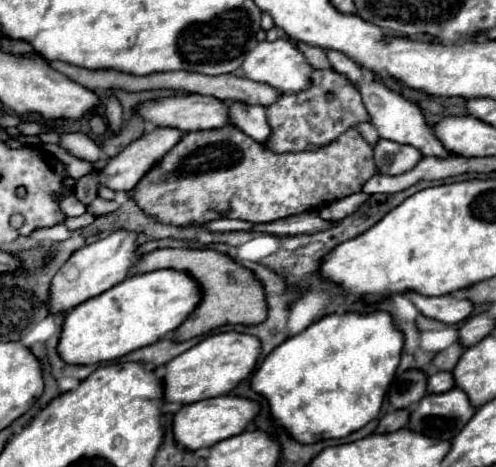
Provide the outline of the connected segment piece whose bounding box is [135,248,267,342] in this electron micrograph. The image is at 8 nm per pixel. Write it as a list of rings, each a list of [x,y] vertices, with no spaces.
[[[165,248],[165,250],[155,250],[149,254],[143,254],[137,260],[137,272],[135,274],[147,274],[153,270],[163,270],[163,268],[173,268],[179,272],[187,272],[191,278],[201,288],[201,302],[197,308],[187,316],[187,320],[175,330],[173,342],[183,342],[195,336],[203,336],[215,328],[221,328],[225,324],[245,324],[245,326],[255,326],[261,324],[267,318],[267,306],[265,306],[265,294],[263,286],[255,280],[255,276],[233,262],[225,254],[217,254],[213,250],[187,250],[187,248]]]

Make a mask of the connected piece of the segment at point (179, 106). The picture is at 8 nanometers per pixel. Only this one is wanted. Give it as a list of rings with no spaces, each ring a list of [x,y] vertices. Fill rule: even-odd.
[[[189,94],[189,96],[171,96],[163,100],[153,100],[145,102],[139,106],[139,116],[143,120],[153,122],[155,126],[161,128],[177,128],[181,132],[191,132],[191,130],[215,130],[215,128],[225,128],[231,124],[231,114],[229,106],[213,96],[201,96],[201,94]]]

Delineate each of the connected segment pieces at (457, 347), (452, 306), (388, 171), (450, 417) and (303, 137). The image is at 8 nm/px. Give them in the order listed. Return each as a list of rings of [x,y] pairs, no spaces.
[[[451,344],[449,348],[445,348],[445,350],[441,350],[441,352],[437,352],[435,354],[435,358],[433,358],[433,366],[441,372],[441,370],[453,370],[453,366],[457,364],[457,360],[459,360],[459,356],[463,354],[463,348],[461,348],[461,344]]]
[[[407,292],[405,294],[423,316],[427,318],[435,318],[439,322],[445,324],[459,324],[463,320],[467,320],[473,312],[473,302],[471,300],[459,300],[455,296],[435,296],[435,298],[427,298],[421,294],[413,294]]]
[[[379,140],[373,148],[373,160],[379,174],[397,176],[409,172],[421,160],[421,154],[413,146],[403,146],[391,140]]]
[[[451,388],[443,394],[423,396],[409,414],[407,430],[437,440],[451,440],[475,414],[463,390]]]
[[[315,70],[313,86],[303,92],[287,92],[275,104],[267,106],[267,120],[273,128],[271,138],[265,142],[275,152],[301,152],[315,150],[333,142],[341,132],[359,122],[369,120],[361,96],[343,74],[335,70]]]

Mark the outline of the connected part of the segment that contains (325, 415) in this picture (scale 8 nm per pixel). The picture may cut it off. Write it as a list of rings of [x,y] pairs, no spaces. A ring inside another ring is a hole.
[[[387,312],[329,314],[277,346],[255,370],[251,388],[269,402],[275,424],[295,442],[339,440],[379,414],[401,348],[403,336]]]

